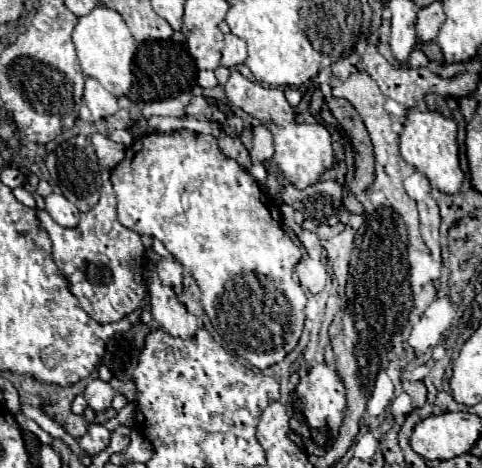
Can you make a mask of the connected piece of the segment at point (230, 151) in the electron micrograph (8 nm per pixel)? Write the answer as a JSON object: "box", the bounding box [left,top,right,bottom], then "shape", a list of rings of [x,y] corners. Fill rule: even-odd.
{"box":[215,133,251,169],"shape":[[[217,133],[215,137],[217,137],[217,145],[219,145],[219,149],[221,149],[223,155],[237,159],[239,165],[245,167],[245,169],[251,167],[249,153],[247,153],[247,149],[243,147],[243,143],[241,143],[237,137],[229,137],[229,135],[225,135],[225,133]]]}

